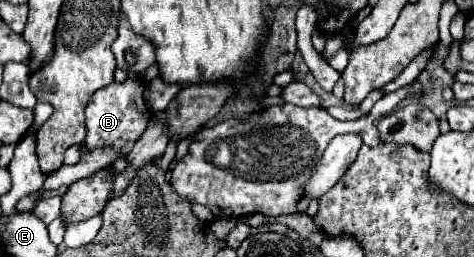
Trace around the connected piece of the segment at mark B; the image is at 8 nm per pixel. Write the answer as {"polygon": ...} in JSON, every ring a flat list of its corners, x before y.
{"polygon":[[132,76,124,84,112,82,110,86,100,88,92,96,92,100,86,106,88,134,86,134,84,142,80,144,82,154,92,152,94,148,112,148,120,156,126,156,132,150,136,140,144,134,146,124,148,124,148,120,152,116,152,112,144,104,144,88,146,88,146,82,142,78,138,78,138,76]]}

